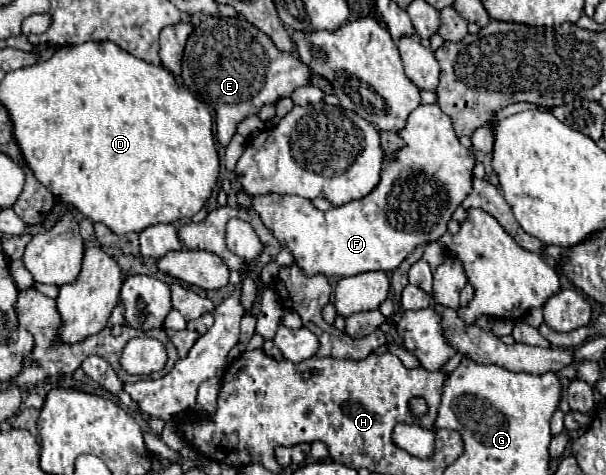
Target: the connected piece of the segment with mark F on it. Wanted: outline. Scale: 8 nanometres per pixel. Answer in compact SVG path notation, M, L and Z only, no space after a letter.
M419 105L403 131L399 131L405 145L395 151L395 157L383 165L381 183L363 199L351 201L341 207L333 207L327 213L317 211L309 199L267 193L253 197L253 209L259 213L261 221L271 229L281 245L289 247L295 263L303 267L307 275L323 273L327 277L349 277L365 271L395 271L417 245L427 245L437 241L447 233L447 223L451 221L455 209L473 191L473 169L477 163L475 151L463 147L453 129L451 117L447 117L439 105Z

